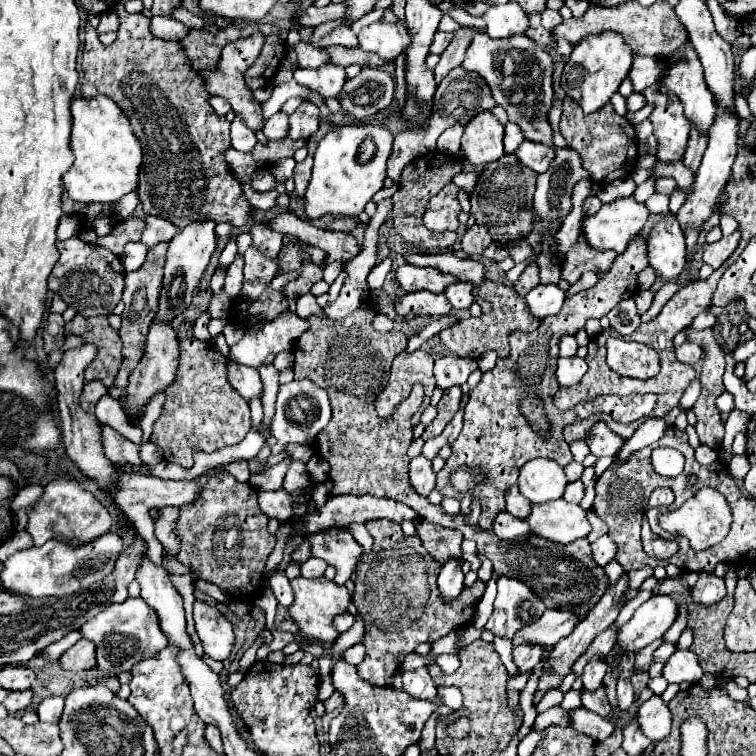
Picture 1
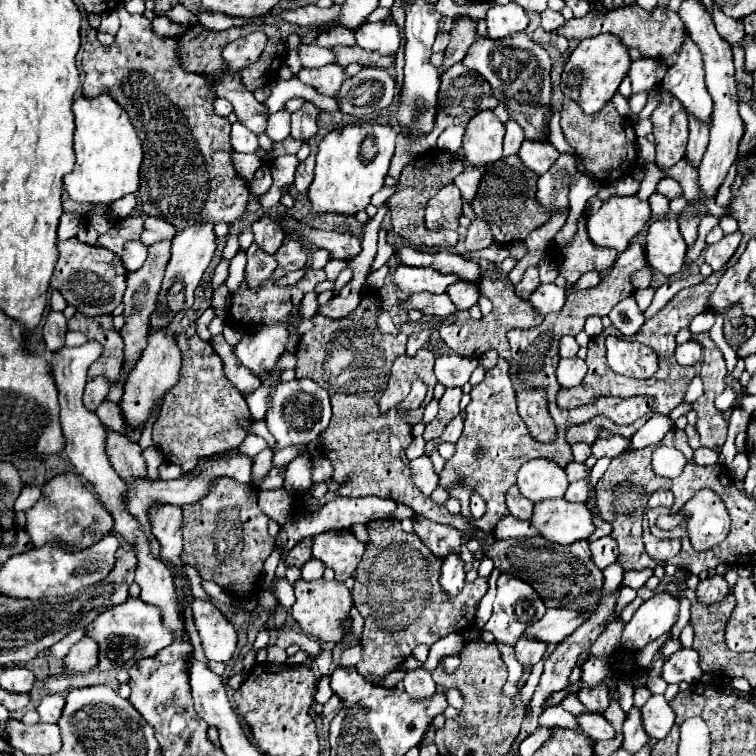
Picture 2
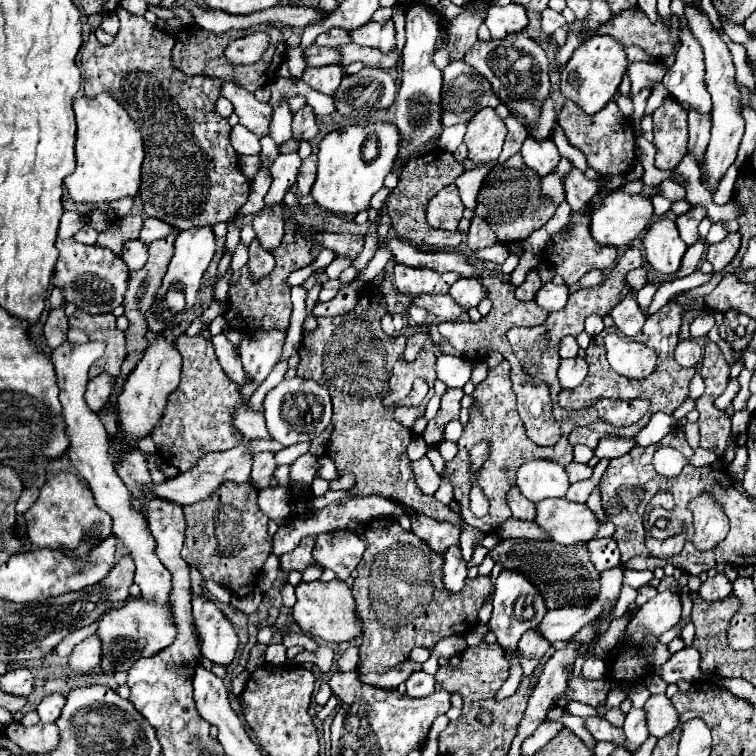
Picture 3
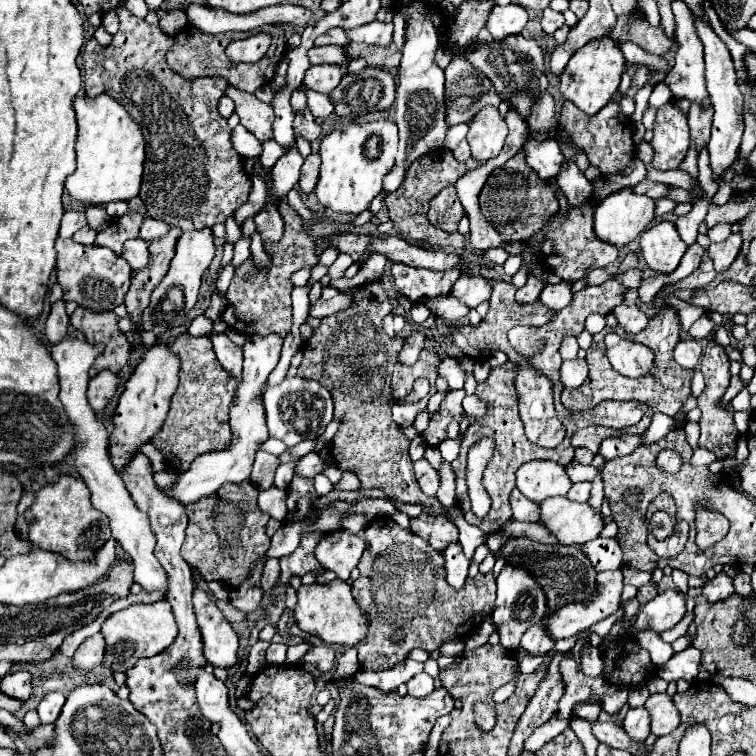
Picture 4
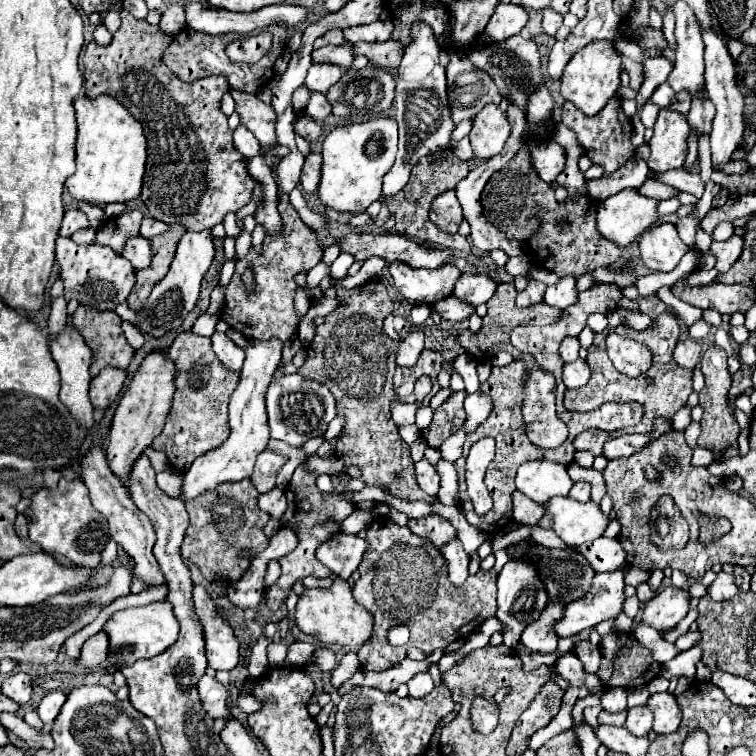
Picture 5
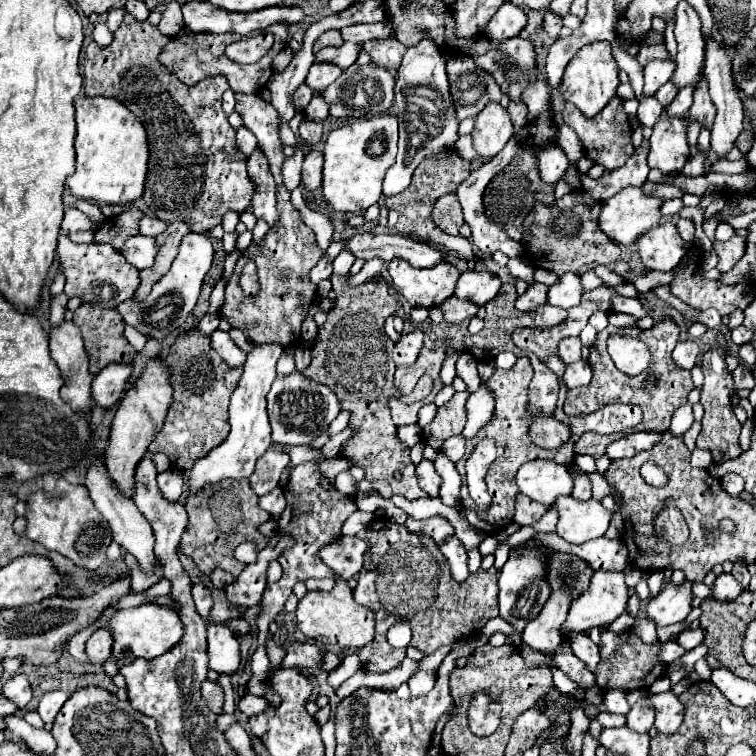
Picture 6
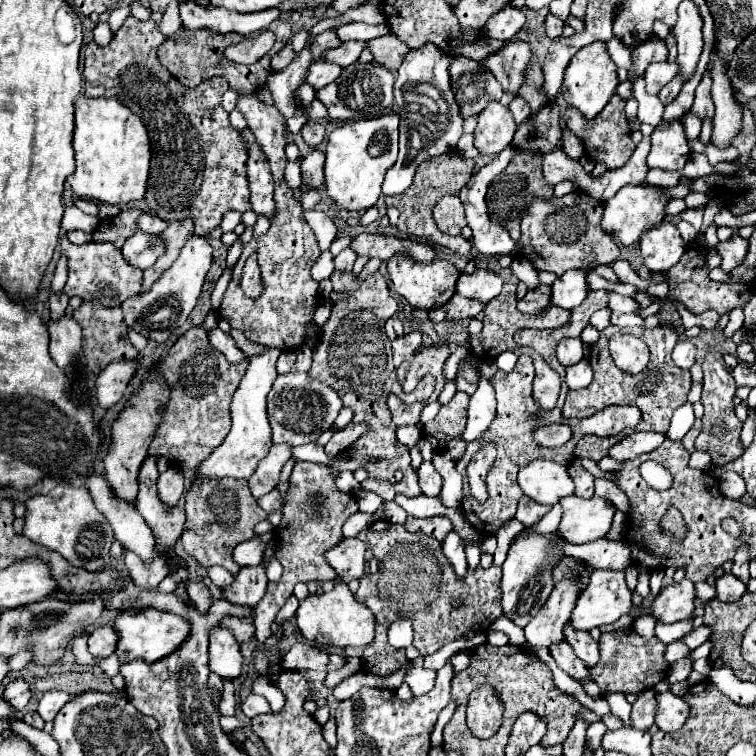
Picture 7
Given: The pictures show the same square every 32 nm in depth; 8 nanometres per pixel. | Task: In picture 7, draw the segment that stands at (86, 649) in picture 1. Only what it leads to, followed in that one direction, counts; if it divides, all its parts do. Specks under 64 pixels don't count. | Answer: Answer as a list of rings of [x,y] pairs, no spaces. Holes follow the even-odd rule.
[[[110,624],[96,626],[88,636],[88,650],[94,656],[110,656],[116,650],[116,630]]]

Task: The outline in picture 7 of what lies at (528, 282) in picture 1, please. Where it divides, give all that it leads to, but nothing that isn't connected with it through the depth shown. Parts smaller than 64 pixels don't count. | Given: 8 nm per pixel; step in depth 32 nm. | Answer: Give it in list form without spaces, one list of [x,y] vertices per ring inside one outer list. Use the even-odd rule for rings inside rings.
[[[542,284],[540,288],[530,290],[526,294],[526,298],[518,302],[518,310],[524,312],[524,314],[530,314],[530,316],[538,316],[540,312],[544,312],[544,308],[552,306],[550,296],[552,296],[552,286]]]

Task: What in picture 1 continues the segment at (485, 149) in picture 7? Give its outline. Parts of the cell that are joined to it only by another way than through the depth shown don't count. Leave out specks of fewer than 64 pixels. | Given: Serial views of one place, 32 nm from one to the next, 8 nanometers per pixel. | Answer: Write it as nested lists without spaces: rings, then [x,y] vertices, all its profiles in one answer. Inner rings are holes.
[[[480,112],[466,124],[462,136],[462,154],[472,166],[484,166],[504,156],[504,126],[492,112]]]

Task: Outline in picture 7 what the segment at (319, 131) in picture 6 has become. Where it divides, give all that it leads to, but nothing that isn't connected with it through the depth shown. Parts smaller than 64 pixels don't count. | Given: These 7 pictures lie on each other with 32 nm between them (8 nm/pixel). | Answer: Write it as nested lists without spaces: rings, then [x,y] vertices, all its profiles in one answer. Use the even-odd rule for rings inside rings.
[[[316,122],[316,124],[306,124],[306,126],[302,128],[302,138],[304,138],[304,142],[306,142],[308,146],[312,146],[312,148],[316,148],[316,146],[324,140],[324,136],[326,136],[326,130],[324,130],[324,126],[322,126],[320,122]]]

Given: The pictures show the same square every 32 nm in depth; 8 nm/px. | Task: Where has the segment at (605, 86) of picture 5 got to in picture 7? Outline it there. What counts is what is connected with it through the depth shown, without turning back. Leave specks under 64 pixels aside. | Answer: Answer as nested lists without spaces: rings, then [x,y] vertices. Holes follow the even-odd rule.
[[[592,42],[584,48],[580,48],[574,58],[570,60],[566,74],[564,74],[564,84],[562,84],[562,96],[564,100],[580,110],[588,120],[592,120],[596,114],[602,112],[602,108],[608,104],[608,100],[614,96],[618,86],[618,76],[616,76],[616,64],[612,62],[606,44],[604,42]]]

